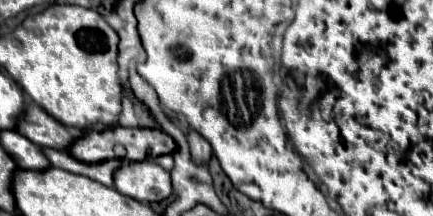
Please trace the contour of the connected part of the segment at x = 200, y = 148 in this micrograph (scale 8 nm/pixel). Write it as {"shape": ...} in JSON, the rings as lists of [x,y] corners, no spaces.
{"shape":[[[191,131],[189,133],[189,147],[191,147],[191,157],[193,157],[193,161],[197,163],[197,165],[205,165],[209,159],[211,159],[211,145],[205,141],[205,139],[201,139],[201,135],[199,133],[195,133],[195,131]]]}

